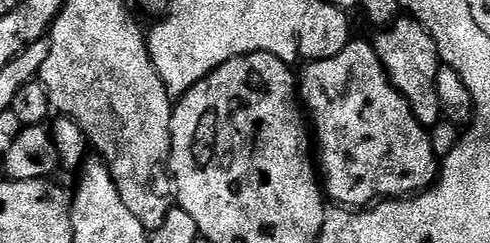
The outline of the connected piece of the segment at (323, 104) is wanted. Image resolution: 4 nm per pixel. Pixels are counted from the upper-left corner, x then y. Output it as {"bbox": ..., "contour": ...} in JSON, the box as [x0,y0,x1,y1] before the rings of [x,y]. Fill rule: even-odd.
{"bbox":[299,40,439,208],"contour":[[[351,40],[338,55],[310,61],[305,67],[299,74],[299,98],[311,119],[324,193],[332,201],[334,198],[338,207],[368,208],[382,200],[416,196],[436,182],[439,159],[433,153],[426,127],[417,121],[409,101],[390,82],[372,41]]]}

